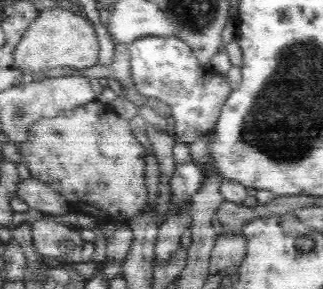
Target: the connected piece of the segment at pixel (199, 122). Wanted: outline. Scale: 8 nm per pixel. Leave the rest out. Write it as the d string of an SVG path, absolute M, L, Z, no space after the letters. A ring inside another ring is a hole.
M144 36L144 37L140 37L140 39L136 39L136 41L132 41L132 44L128 45L128 49L129 49L129 55L131 58L131 75L132 75L132 80L134 80L135 83L135 88L136 90L142 94L143 96L145 96L146 98L156 98L159 99L160 101L163 101L164 103L167 103L169 105L169 107L172 110L172 116L175 119L175 130L176 130L176 137L178 138L178 140L180 140L181 143L184 144L190 144L190 143L194 143L194 141L196 141L196 139L200 139L200 137L204 137L204 135L208 135L208 133L215 133L215 125L217 123L217 119L220 115L222 106L224 105L225 101L228 99L228 96L231 94L230 93L230 85L228 85L228 83L226 83L226 81L224 81L224 97L198 97L198 95L200 95L200 93L202 93L202 95L204 95L204 93L206 93L206 85L204 85L204 79L206 79L206 77L212 77L212 75L210 75L210 73L206 73L206 71L204 71L204 69L202 69L202 67L200 67L200 63L198 62L198 59L194 56L194 52L192 51L192 48L190 48L190 46L188 44L186 44L184 41L181 41L179 39L179 37L173 36L173 37L159 37L159 36ZM190 87L198 87L198 91L196 91L196 93L198 93L198 95L196 95L196 97L190 97L190 93L192 93L192 91L190 91Z

